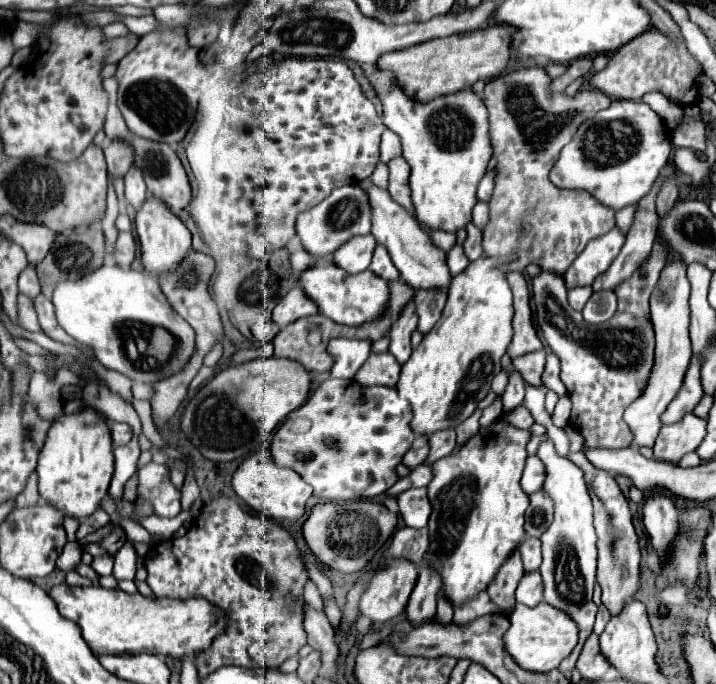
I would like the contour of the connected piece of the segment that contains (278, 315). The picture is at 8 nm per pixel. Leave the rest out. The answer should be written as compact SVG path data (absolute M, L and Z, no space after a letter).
M294 287L288 291L288 295L274 307L272 311L272 321L282 329L288 323L294 323L296 319L302 317L310 317L316 315L318 309L316 305L304 295L304 291L300 287Z

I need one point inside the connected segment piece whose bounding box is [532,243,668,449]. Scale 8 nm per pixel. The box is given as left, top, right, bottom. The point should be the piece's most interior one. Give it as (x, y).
(603, 376)

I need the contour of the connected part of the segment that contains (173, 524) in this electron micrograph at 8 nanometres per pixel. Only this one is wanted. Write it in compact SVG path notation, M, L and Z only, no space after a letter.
M182 510L174 519L162 519L156 515L150 517L142 517L142 525L152 533L152 535L160 535L162 539L170 539L174 537L174 533L180 529L187 521L192 521L194 516L188 510Z

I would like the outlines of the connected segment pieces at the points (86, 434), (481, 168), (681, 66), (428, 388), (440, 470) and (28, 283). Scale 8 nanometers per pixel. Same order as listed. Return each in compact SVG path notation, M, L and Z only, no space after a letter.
M94 409L60 417L48 431L36 473L42 501L56 507L68 517L90 517L108 497L108 485L114 473L112 439L104 419L100 419Z
M372 65L368 69L364 67L364 73L382 101L384 125L400 135L402 155L412 167L410 189L416 221L428 229L448 233L466 227L472 221L472 209L478 203L476 187L492 157L484 103L470 89L420 103L404 93L392 71Z
M650 29L648 33L626 43L620 51L612 53L606 69L594 73L588 85L606 93L612 99L640 101L642 95L648 91L660 91L670 101L690 105L698 97L698 89L694 85L694 77L698 71L700 65L688 53L686 43L672 43L658 29Z
M480 257L472 261L462 273L454 275L448 289L448 303L440 321L432 327L430 333L424 335L422 343L416 351L412 351L410 359L404 363L400 381L396 385L398 395L410 403L412 421L410 427L416 435L432 435L442 429L456 429L464 423L476 409L478 403L488 395L490 381L496 373L500 373L500 359L506 353L512 341L512 291L504 273L496 269L500 261L492 257Z
M496 419L460 445L452 455L432 465L434 477L428 483L432 515L428 521L430 547L428 565L442 577L440 595L452 605L464 605L488 589L500 565L520 547L524 539L524 511L528 495L520 489L530 431L506 425Z
M28 265L20 277L18 277L18 289L20 293L28 295L28 297L36 297L40 293L40 283L38 283L38 277L36 277L36 269L32 265Z

